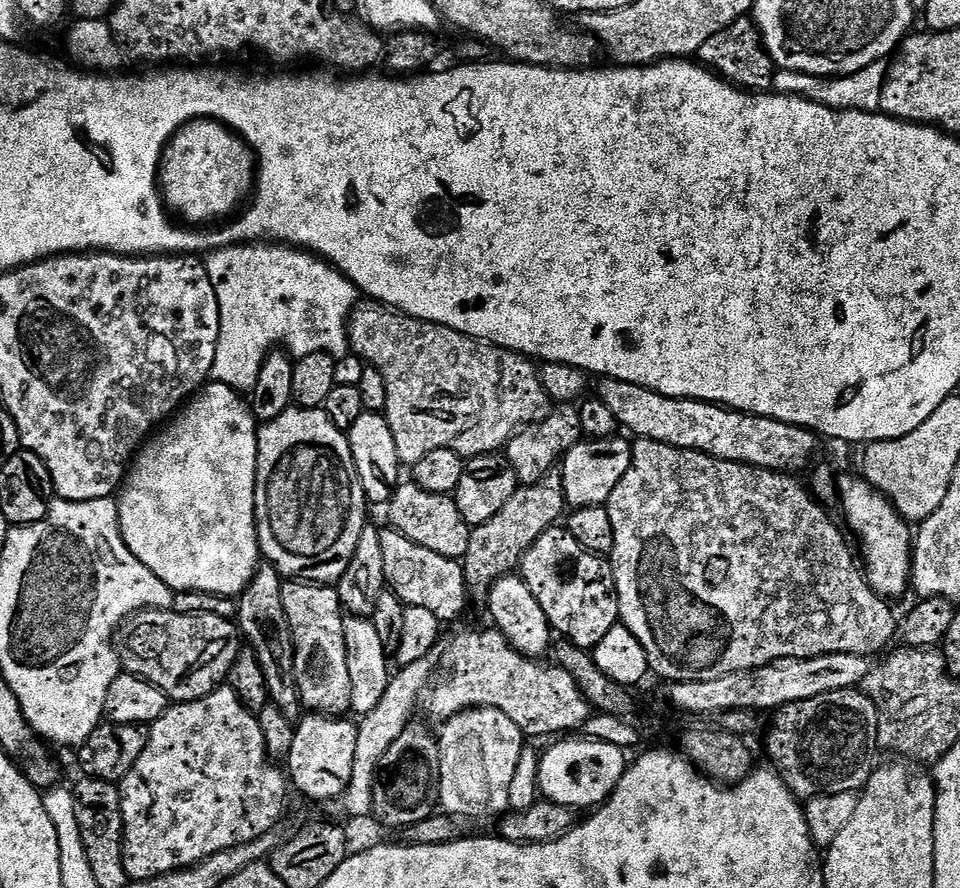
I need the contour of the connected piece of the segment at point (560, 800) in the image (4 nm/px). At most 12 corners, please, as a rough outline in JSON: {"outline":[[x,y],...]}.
{"outline":[[591,738],[540,757],[538,789],[564,808],[596,808],[628,765]]}

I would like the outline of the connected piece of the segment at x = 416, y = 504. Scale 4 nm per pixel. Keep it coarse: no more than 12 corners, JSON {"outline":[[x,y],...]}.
{"outline":[[416,482],[393,491],[391,527],[451,560],[470,525],[451,495]]}

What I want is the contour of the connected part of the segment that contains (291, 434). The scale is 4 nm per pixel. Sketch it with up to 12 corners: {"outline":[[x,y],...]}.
{"outline":[[319,408],[261,423],[263,559],[328,586],[364,491]]}

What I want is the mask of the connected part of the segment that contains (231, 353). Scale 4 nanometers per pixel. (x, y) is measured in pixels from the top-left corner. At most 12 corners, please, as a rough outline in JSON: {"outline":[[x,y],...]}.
{"outline":[[274,242],[205,261],[211,379],[244,394],[277,346],[351,353],[359,289]]}

